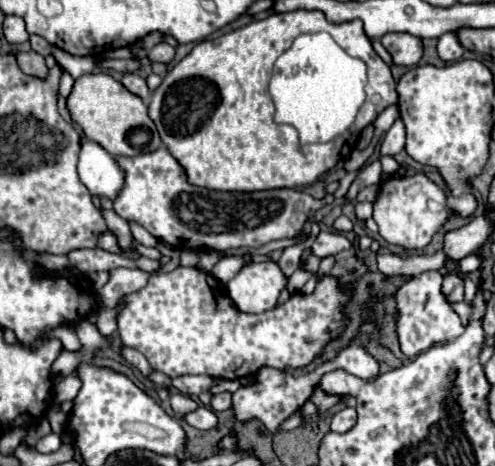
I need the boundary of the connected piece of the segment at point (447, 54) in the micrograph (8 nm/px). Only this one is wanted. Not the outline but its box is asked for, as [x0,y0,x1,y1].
[438,31,464,61]

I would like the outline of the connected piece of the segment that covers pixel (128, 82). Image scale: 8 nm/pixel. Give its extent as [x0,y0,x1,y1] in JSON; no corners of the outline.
[122,73,150,101]

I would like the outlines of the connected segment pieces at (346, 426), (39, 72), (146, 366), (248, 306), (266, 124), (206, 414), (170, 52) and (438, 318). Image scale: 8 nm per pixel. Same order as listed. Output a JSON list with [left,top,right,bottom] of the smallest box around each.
[[332,407,356,433],[20,51,48,79],[122,349,154,376],[226,263,288,314],[148,11,396,191],[186,405,218,429],[148,41,176,63],[398,271,470,357]]

